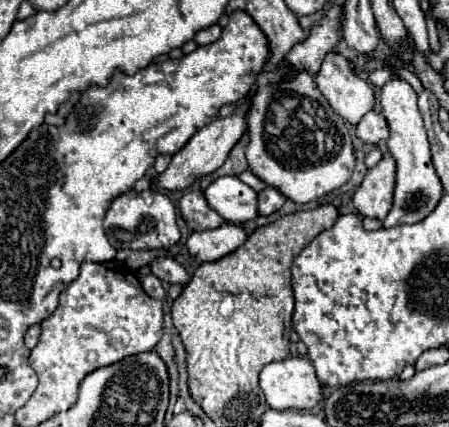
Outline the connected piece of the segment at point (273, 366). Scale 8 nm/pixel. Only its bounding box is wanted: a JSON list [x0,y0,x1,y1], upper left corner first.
[260,356,322,410]

